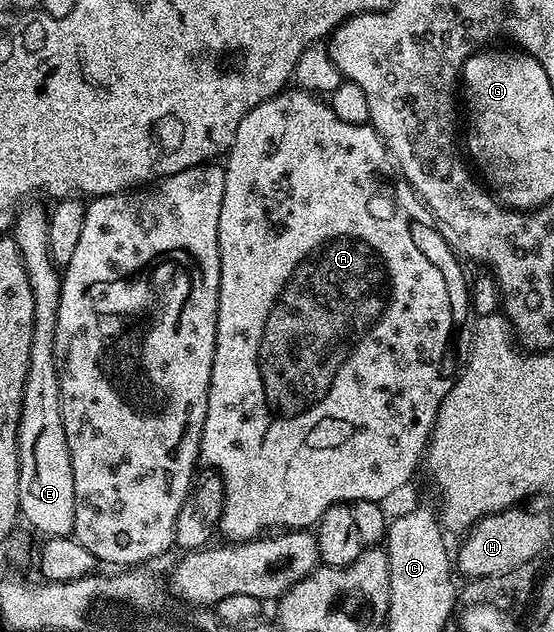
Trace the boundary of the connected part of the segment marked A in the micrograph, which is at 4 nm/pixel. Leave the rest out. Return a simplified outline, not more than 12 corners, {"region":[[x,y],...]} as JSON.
{"region":[[301,88],[224,158],[199,463],[230,544],[381,503],[463,263]]}

